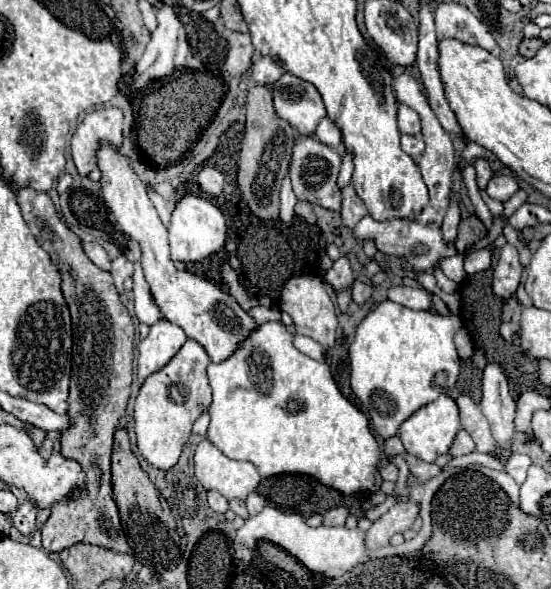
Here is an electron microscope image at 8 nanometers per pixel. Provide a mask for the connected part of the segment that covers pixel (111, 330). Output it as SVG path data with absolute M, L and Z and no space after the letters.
M22 187L22 189L16 191L16 199L18 199L22 215L28 223L28 227L30 227L30 231L34 233L36 241L40 243L40 247L44 247L50 253L52 261L62 269L62 275L64 275L62 291L64 291L64 297L68 301L70 315L72 315L72 333L74 333L74 353L72 353L72 357L74 359L72 359L72 379L70 379L70 397L68 397L70 427L60 433L60 453L66 459L74 459L76 463L80 463L82 471L86 473L86 481L84 481L86 493L84 495L80 495L80 491L74 489L72 493L68 493L68 497L64 497L64 499L60 499L58 503L52 505L52 513L42 527L42 547L48 553L52 553L52 551L60 553L62 549L72 547L76 543L90 543L90 545L98 545L98 547L104 547L104 549L126 553L128 551L126 535L124 535L122 525L120 525L118 507L112 499L110 455L112 455L112 439L114 439L116 425L118 425L120 417L124 415L128 399L130 399L132 357L134 357L134 325L132 325L132 319L128 315L128 309L122 305L122 301L118 297L112 275L108 271L98 269L84 255L84 251L80 247L80 239L56 215L54 203L48 197L48 193L40 193L32 187Z

